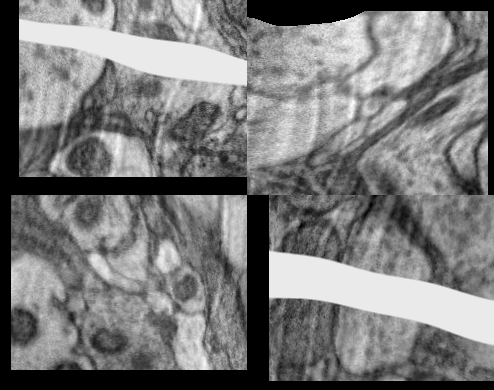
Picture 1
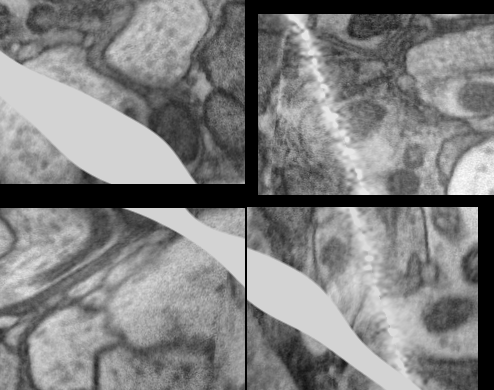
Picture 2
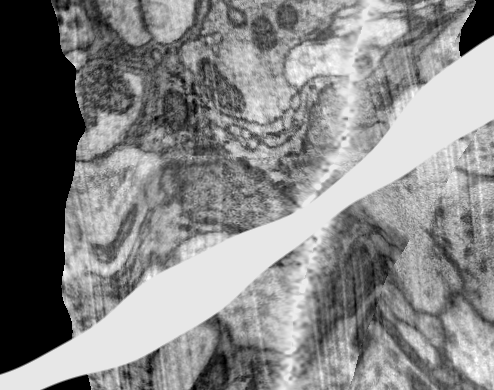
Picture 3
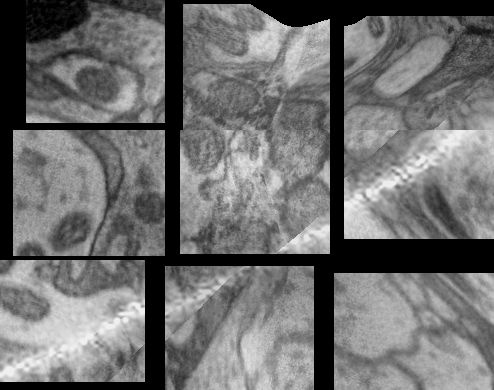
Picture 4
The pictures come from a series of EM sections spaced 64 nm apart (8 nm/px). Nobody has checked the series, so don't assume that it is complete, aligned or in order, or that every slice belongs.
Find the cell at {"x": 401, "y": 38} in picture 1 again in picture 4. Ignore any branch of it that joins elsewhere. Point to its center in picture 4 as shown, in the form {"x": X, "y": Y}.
{"x": 458, "y": 385}

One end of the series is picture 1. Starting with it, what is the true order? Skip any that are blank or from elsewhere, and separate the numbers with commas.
1, 3, 2, 4

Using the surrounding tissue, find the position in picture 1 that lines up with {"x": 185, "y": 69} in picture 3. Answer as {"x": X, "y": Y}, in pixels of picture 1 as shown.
{"x": 175, "y": 157}

